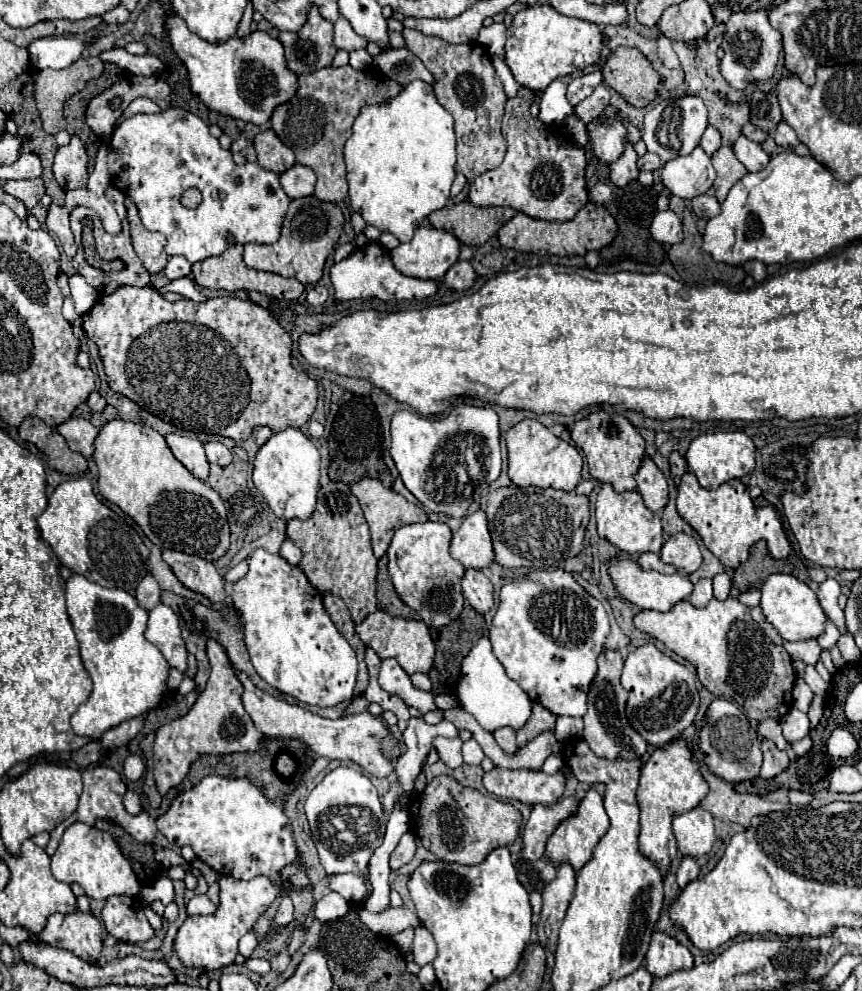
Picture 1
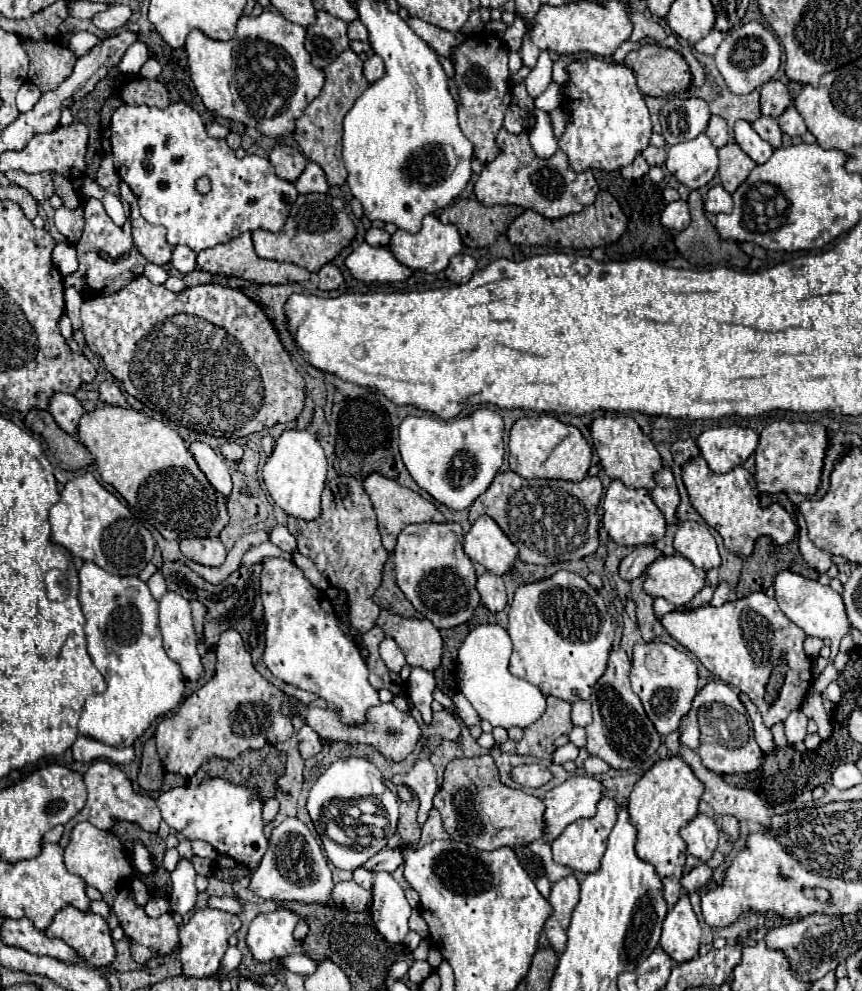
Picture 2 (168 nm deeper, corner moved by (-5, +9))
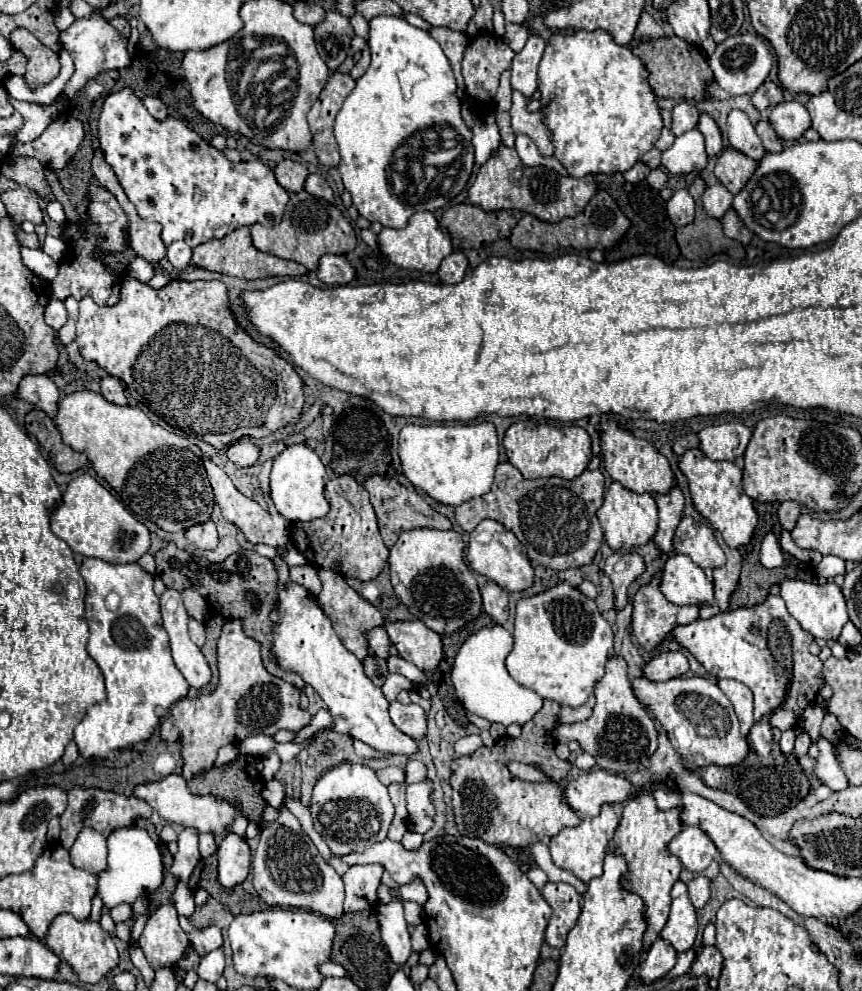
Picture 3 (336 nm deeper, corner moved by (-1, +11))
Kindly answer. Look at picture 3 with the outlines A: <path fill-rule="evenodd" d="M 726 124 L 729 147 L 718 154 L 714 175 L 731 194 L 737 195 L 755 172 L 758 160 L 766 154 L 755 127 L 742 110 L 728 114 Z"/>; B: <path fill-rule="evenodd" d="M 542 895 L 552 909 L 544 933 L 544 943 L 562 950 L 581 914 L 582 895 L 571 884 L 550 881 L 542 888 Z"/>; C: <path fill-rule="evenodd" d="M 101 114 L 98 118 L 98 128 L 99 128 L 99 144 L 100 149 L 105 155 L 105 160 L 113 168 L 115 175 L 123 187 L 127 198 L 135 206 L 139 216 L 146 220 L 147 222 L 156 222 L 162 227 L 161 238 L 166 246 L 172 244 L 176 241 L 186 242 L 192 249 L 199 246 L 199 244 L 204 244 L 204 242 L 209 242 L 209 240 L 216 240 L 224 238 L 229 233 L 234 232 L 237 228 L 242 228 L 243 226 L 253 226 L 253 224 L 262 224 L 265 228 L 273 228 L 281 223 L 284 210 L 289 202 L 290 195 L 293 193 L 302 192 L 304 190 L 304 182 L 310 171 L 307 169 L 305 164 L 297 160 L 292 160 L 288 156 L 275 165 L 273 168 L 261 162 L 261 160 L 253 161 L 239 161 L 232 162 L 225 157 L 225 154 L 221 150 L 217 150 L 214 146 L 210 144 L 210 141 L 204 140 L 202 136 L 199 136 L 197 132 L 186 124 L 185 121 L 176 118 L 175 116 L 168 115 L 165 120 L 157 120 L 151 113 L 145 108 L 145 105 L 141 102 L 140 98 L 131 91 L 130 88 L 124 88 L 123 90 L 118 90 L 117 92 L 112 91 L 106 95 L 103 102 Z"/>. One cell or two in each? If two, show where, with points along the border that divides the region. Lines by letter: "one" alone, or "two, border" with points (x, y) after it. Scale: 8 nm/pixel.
A: two, border (729, 147), (734, 147), (757, 161)
B: one
C: two, border (273, 168), (274, 178), (290, 194)

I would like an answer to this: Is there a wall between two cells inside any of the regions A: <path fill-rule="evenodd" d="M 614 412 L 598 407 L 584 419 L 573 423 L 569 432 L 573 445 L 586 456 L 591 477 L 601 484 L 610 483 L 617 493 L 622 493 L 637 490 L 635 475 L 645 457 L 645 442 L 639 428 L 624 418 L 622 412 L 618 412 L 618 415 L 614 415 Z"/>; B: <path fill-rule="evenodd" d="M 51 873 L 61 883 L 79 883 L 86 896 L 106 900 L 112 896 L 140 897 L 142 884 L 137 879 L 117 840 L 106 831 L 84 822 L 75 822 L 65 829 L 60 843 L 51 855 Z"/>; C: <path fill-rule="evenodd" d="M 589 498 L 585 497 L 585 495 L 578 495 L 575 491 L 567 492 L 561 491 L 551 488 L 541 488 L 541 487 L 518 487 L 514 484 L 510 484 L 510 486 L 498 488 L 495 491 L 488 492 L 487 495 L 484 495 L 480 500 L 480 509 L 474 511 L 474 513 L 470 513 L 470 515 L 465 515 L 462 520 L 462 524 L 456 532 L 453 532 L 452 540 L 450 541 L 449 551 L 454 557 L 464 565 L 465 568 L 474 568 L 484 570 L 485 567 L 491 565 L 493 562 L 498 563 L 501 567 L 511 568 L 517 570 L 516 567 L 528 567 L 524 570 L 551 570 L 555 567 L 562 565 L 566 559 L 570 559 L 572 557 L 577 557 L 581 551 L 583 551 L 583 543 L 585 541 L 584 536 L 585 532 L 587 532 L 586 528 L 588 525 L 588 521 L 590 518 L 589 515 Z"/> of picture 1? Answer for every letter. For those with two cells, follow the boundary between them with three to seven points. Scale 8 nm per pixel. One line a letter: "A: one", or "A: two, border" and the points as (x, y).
A: one
B: one
C: two, border (480, 509), (486, 516), (495, 561)

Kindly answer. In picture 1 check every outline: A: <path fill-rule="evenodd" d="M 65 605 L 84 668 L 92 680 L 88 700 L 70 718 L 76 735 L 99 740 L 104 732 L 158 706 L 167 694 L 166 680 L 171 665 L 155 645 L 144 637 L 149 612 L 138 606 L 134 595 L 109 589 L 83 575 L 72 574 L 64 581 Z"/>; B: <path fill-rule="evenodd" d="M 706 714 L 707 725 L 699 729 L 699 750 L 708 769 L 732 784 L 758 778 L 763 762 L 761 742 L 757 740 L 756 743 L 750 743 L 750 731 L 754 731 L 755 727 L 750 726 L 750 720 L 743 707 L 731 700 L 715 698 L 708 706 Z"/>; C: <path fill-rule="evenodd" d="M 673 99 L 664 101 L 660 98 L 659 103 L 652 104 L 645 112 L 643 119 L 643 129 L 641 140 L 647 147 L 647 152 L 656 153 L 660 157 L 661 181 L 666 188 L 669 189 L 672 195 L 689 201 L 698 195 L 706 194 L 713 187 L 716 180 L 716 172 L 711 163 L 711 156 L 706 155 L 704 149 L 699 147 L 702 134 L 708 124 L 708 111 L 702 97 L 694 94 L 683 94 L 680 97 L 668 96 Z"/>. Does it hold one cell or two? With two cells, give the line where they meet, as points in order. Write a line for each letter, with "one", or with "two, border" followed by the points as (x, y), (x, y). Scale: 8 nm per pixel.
A: one
B: one
C: two, border (698, 147), (696, 146), (688, 154), (668, 160), (662, 165)

